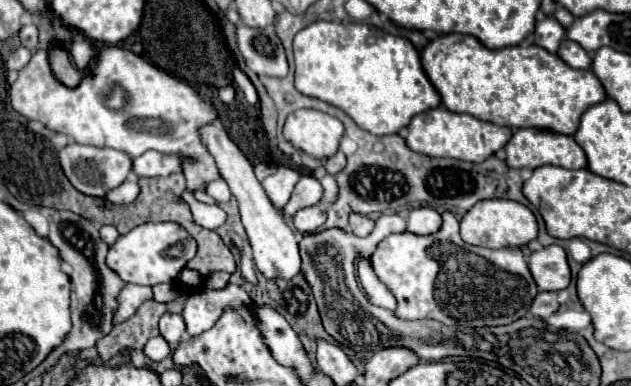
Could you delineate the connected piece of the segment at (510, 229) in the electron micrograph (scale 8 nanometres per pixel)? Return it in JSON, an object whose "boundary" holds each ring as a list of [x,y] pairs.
{"boundary":[[[484,199],[478,201],[460,221],[460,235],[470,245],[500,249],[500,247],[522,247],[528,245],[538,235],[538,223],[534,213],[510,199]]]}

